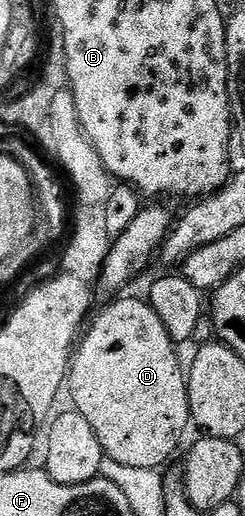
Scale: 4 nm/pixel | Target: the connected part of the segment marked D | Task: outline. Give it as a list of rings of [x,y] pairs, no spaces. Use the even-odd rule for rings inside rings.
[[[120,296],[118,299],[115,299],[120,299],[120,301],[115,301],[112,305],[105,306],[99,314],[96,312],[93,320],[90,322],[89,328],[82,334],[81,340],[78,342],[77,348],[71,358],[69,393],[71,389],[71,401],[75,404],[72,405],[74,412],[80,413],[89,423],[89,427],[93,427],[93,435],[97,435],[97,443],[101,443],[104,457],[117,460],[128,467],[159,471],[163,469],[162,465],[178,451],[179,444],[183,441],[183,432],[186,431],[187,425],[189,429],[189,426],[192,424],[189,391],[187,390],[187,375],[184,366],[179,366],[179,353],[175,350],[178,349],[177,343],[169,335],[169,331],[165,331],[165,325],[161,323],[161,319],[157,319],[157,311],[153,311],[151,304],[144,300],[144,298],[142,301],[139,297],[122,297]]]

